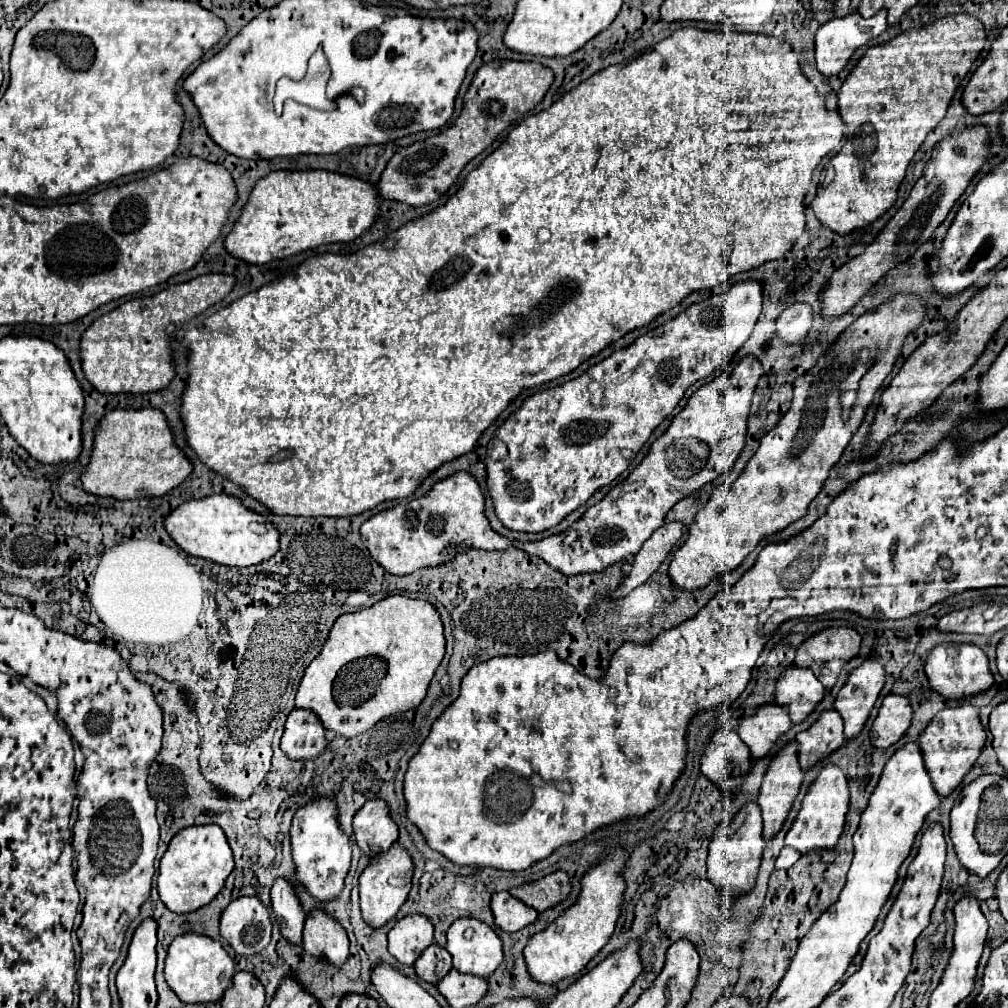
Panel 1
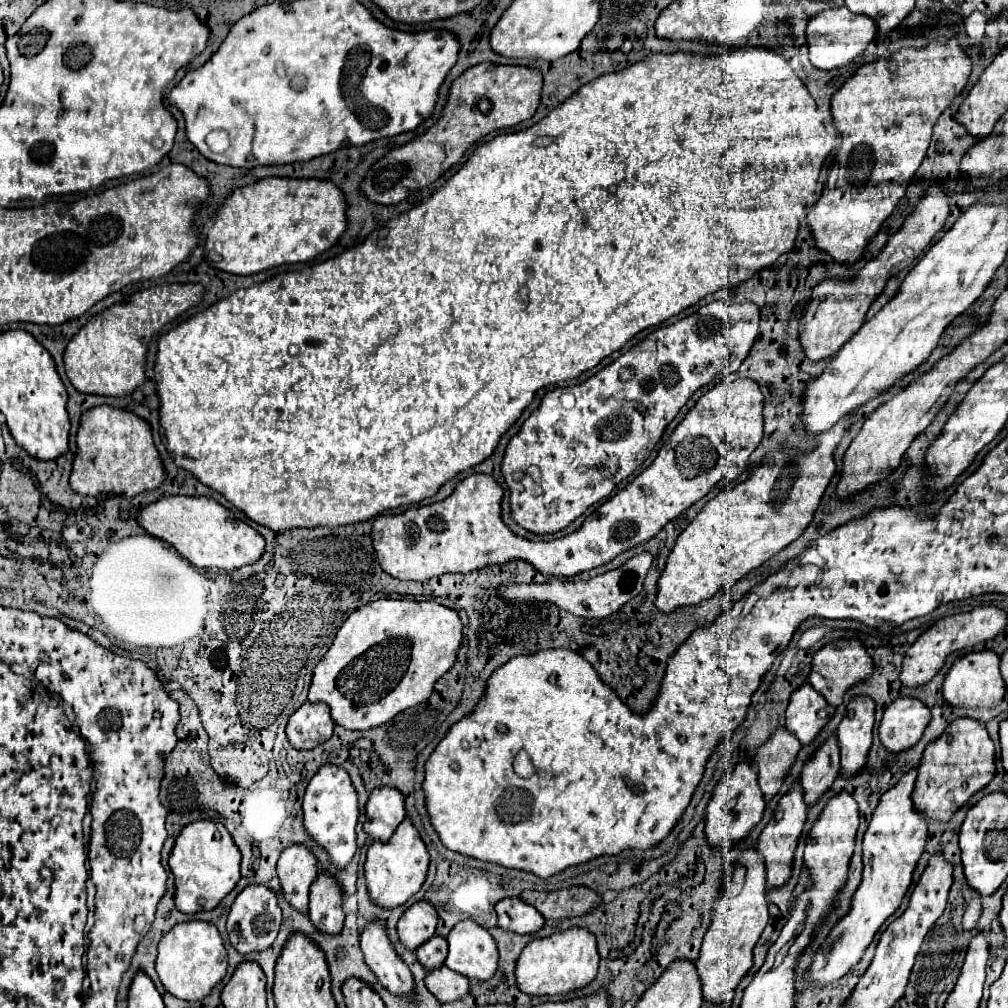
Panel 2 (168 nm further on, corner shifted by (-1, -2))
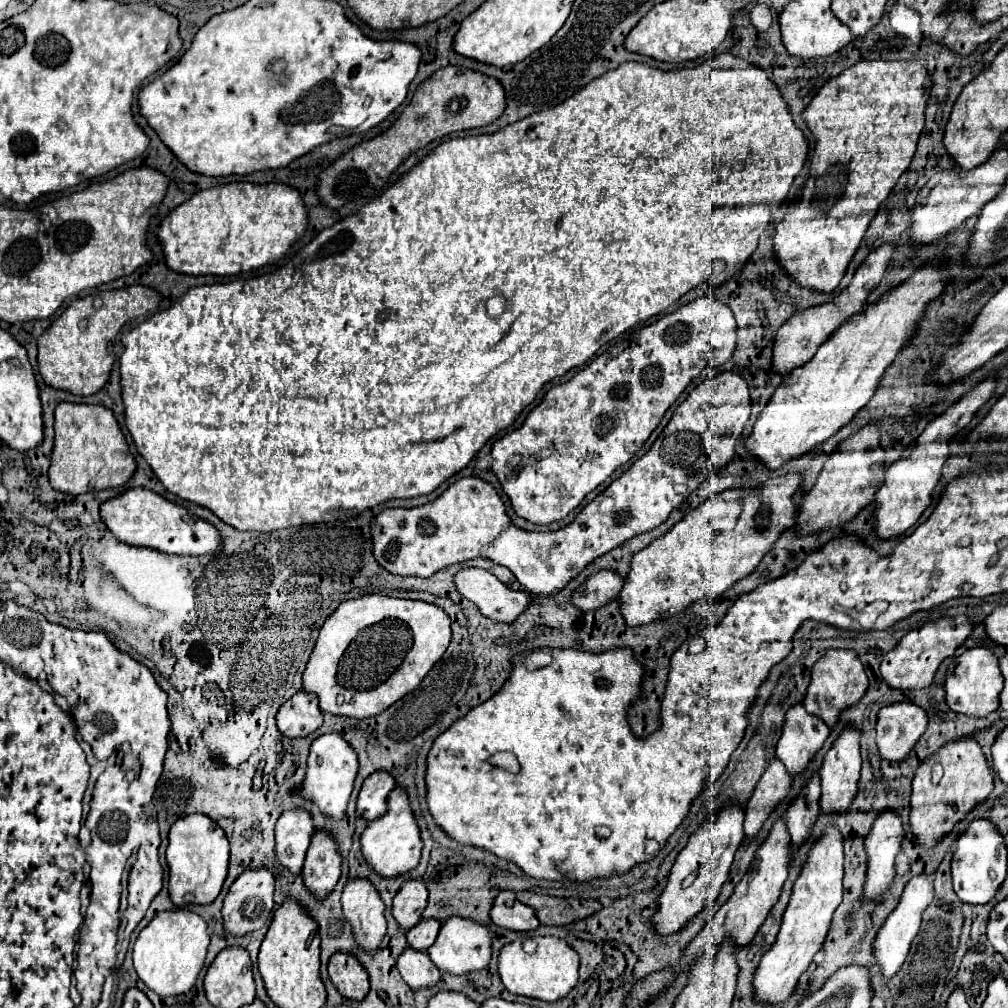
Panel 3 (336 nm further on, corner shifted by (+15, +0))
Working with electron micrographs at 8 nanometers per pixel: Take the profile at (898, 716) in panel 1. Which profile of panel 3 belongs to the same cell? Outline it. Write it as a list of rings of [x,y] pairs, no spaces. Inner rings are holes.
[[[908,701],[888,705],[878,713],[876,743],[888,761],[904,761],[928,727],[928,713]]]

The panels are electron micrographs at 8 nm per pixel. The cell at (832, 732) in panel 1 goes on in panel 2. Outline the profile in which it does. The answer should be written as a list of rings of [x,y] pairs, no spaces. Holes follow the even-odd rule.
[[[828,737],[814,755],[802,767],[802,787],[804,801],[812,805],[836,779],[840,771],[840,745],[838,737]]]

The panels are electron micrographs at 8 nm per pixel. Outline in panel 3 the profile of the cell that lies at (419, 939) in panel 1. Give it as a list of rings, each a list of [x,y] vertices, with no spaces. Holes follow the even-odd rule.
[[[424,879],[406,881],[402,889],[396,893],[392,907],[392,915],[398,921],[398,925],[406,931],[412,929],[422,919],[426,901],[428,901],[428,889],[424,885]]]

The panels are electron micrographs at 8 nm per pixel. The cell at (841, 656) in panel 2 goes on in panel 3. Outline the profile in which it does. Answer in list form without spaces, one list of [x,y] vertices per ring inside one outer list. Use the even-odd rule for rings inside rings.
[[[828,649],[826,655],[812,667],[812,681],[804,699],[804,707],[808,713],[820,717],[828,727],[834,727],[840,719],[840,713],[848,707],[854,707],[862,699],[866,689],[868,677],[858,655],[854,651]]]

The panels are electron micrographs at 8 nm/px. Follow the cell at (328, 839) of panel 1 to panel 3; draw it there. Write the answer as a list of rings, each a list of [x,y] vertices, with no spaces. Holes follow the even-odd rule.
[[[326,733],[320,735],[312,747],[310,747],[310,757],[308,757],[308,769],[306,769],[306,779],[304,779],[304,789],[302,795],[316,803],[326,815],[330,815],[334,821],[340,821],[344,817],[348,797],[354,789],[354,779],[358,773],[358,761],[356,761],[356,751],[348,741],[344,739],[342,733]]]

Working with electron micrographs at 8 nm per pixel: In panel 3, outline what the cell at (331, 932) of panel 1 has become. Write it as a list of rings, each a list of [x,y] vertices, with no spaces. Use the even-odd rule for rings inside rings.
[[[316,829],[302,869],[304,885],[316,897],[322,899],[336,887],[340,879],[340,869],[342,869],[342,855],[334,835],[330,831]]]

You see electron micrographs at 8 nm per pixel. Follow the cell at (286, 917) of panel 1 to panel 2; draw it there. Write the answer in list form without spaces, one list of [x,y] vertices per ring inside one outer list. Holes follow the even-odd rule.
[[[292,845],[278,859],[278,879],[284,899],[302,915],[308,913],[308,889],[318,877],[316,857],[304,845]]]

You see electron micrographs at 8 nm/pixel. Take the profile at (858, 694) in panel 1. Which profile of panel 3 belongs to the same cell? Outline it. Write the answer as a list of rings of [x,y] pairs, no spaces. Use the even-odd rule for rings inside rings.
[[[844,729],[844,733],[834,741],[832,749],[824,757],[824,765],[820,771],[820,781],[822,781],[822,797],[820,797],[820,807],[822,813],[848,813],[856,793],[858,793],[858,779],[860,779],[860,745],[858,745],[860,733],[856,729]]]

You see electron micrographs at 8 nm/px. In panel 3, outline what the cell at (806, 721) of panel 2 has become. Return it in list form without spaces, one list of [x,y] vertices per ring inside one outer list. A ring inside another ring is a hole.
[[[794,705],[786,713],[782,737],[776,747],[776,757],[784,763],[790,777],[800,775],[814,755],[822,749],[830,729],[820,717],[810,715],[802,705]]]

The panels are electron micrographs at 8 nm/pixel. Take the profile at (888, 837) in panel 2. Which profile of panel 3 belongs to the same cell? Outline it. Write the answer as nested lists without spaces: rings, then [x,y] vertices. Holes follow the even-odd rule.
[[[882,813],[866,837],[866,853],[868,853],[868,877],[864,887],[864,897],[874,901],[880,893],[884,893],[896,877],[894,861],[900,853],[900,843],[904,839],[902,821],[896,813]]]

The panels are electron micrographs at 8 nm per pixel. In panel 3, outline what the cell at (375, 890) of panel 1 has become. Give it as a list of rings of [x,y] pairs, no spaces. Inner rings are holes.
[[[396,787],[390,797],[388,797],[388,809],[384,813],[384,817],[370,821],[366,831],[362,833],[362,853],[368,859],[368,863],[386,879],[392,879],[400,873],[406,873],[410,869],[414,869],[420,861],[420,851],[422,851],[422,839],[420,839],[420,827],[414,819],[410,801],[408,801],[408,793],[404,793],[404,789]]]

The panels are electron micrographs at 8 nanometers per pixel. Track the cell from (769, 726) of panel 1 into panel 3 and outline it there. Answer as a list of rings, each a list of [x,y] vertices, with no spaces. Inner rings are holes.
[[[778,757],[772,759],[768,769],[764,771],[762,779],[758,781],[748,807],[746,807],[746,819],[744,819],[744,833],[748,837],[756,837],[762,829],[764,821],[770,817],[770,813],[786,799],[790,791],[790,775],[784,769],[784,765],[778,761]]]

